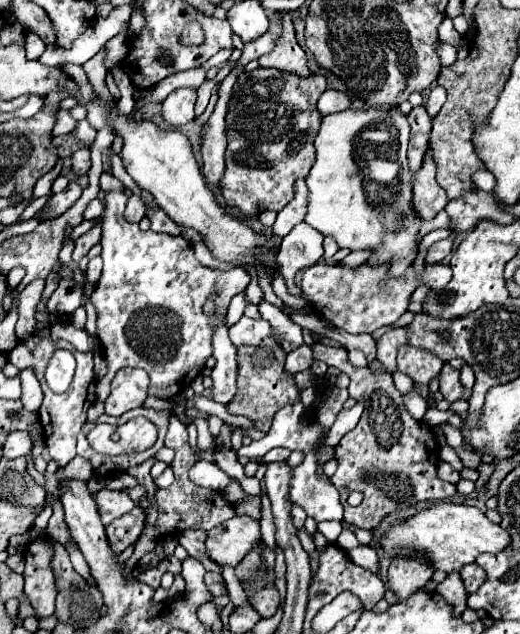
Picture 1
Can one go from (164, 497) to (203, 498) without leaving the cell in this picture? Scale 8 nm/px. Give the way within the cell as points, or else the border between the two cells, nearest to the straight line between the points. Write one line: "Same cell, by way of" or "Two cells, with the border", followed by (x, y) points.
Same cell, by way of (186, 506)

